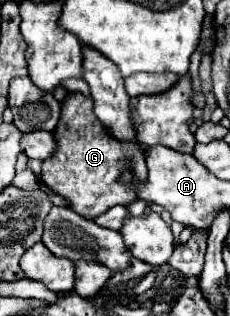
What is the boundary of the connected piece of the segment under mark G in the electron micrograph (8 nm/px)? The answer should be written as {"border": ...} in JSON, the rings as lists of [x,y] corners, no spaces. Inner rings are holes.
{"border":[[[67,92],[53,136],[57,138],[57,148],[51,158],[43,160],[41,178],[53,192],[69,200],[71,208],[77,214],[93,220],[95,216],[107,212],[117,204],[125,206],[135,200],[135,186],[119,184],[117,176],[123,172],[123,168],[119,166],[127,166],[127,160],[131,160],[135,174],[139,178],[147,178],[147,166],[141,146],[135,142],[121,142],[113,138],[107,128],[95,118],[91,96],[85,96],[81,92]]]}

